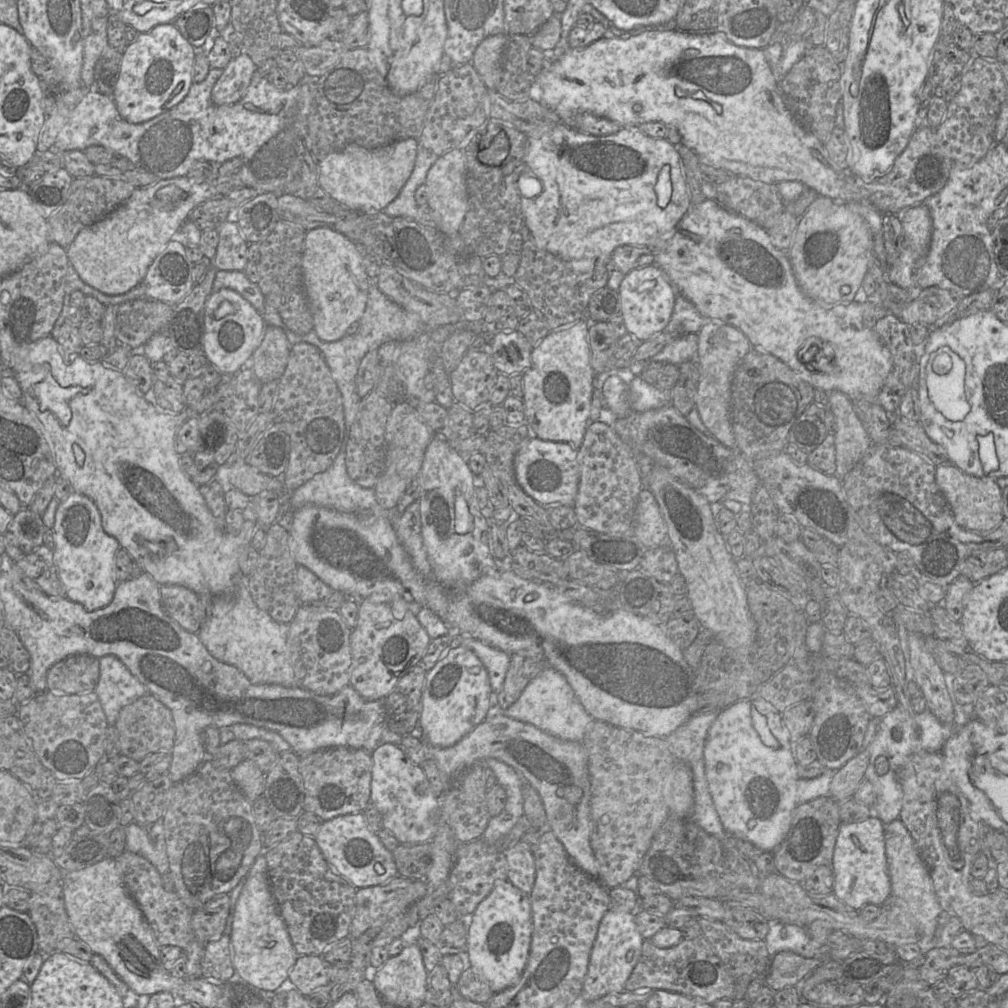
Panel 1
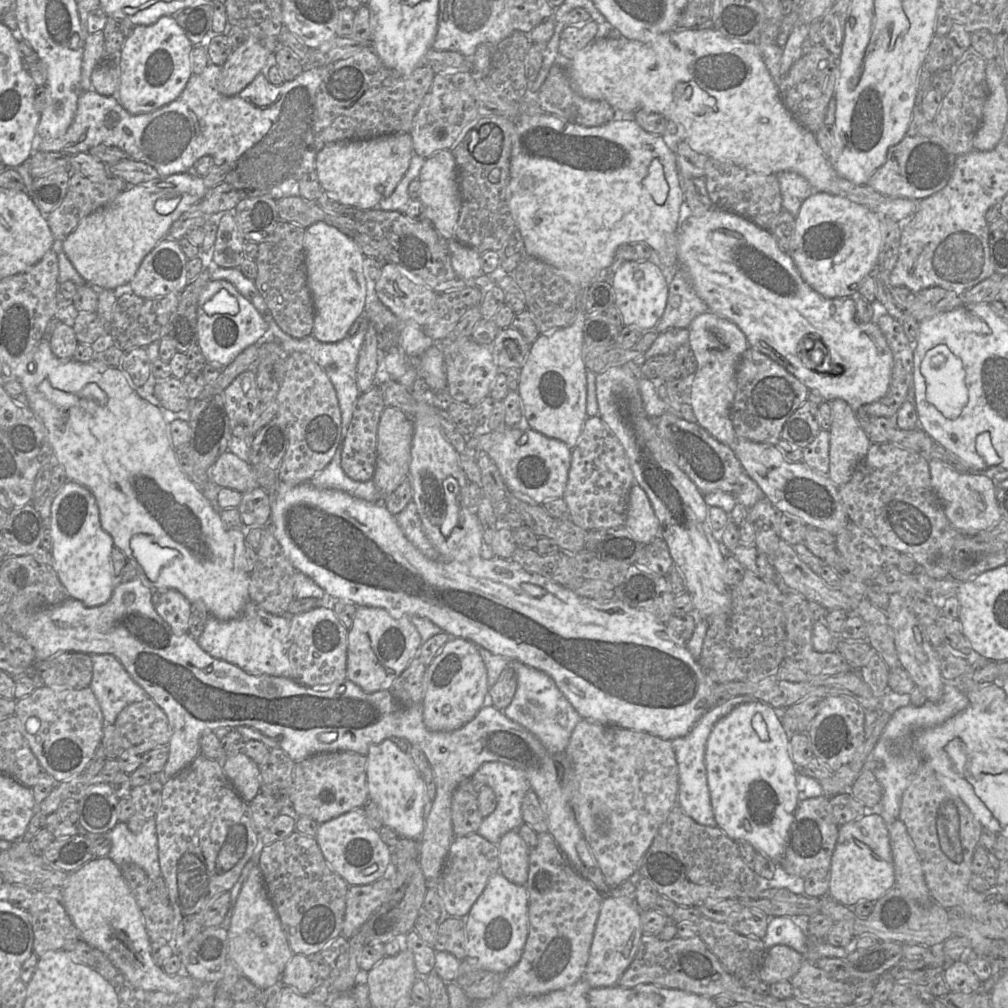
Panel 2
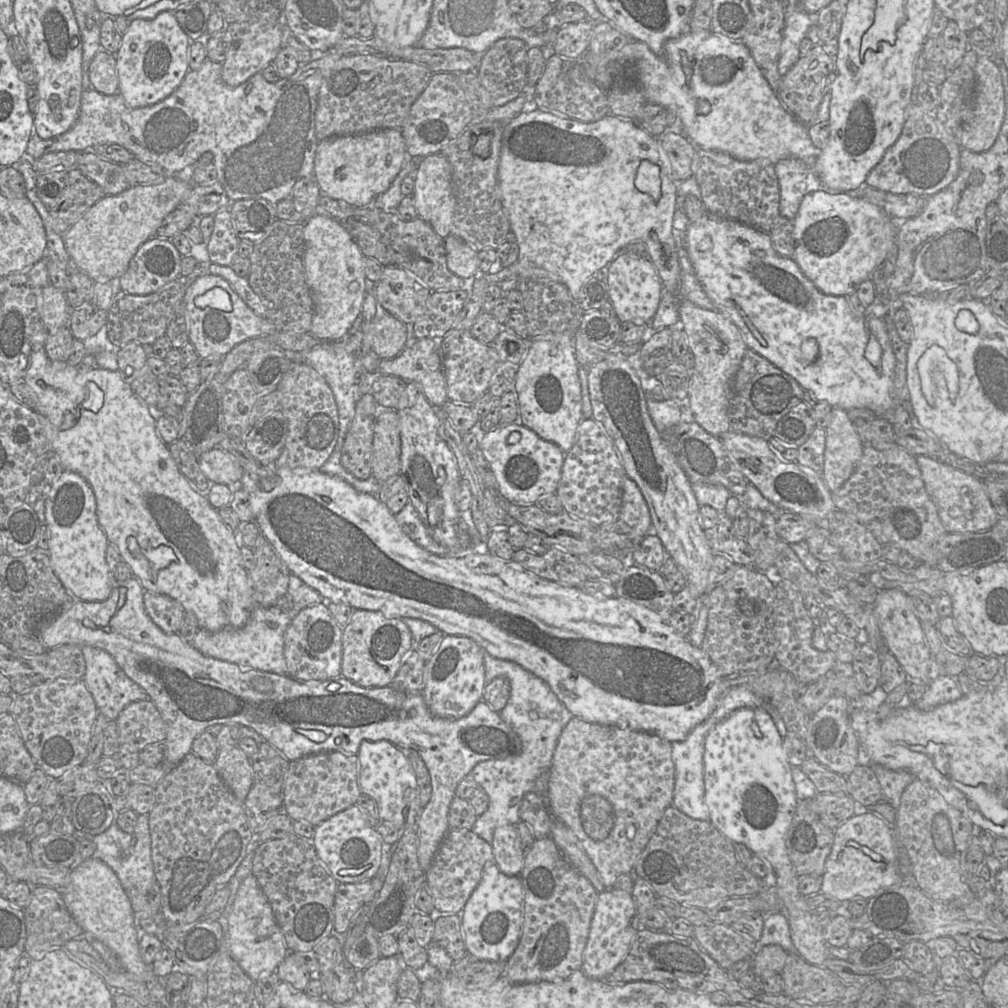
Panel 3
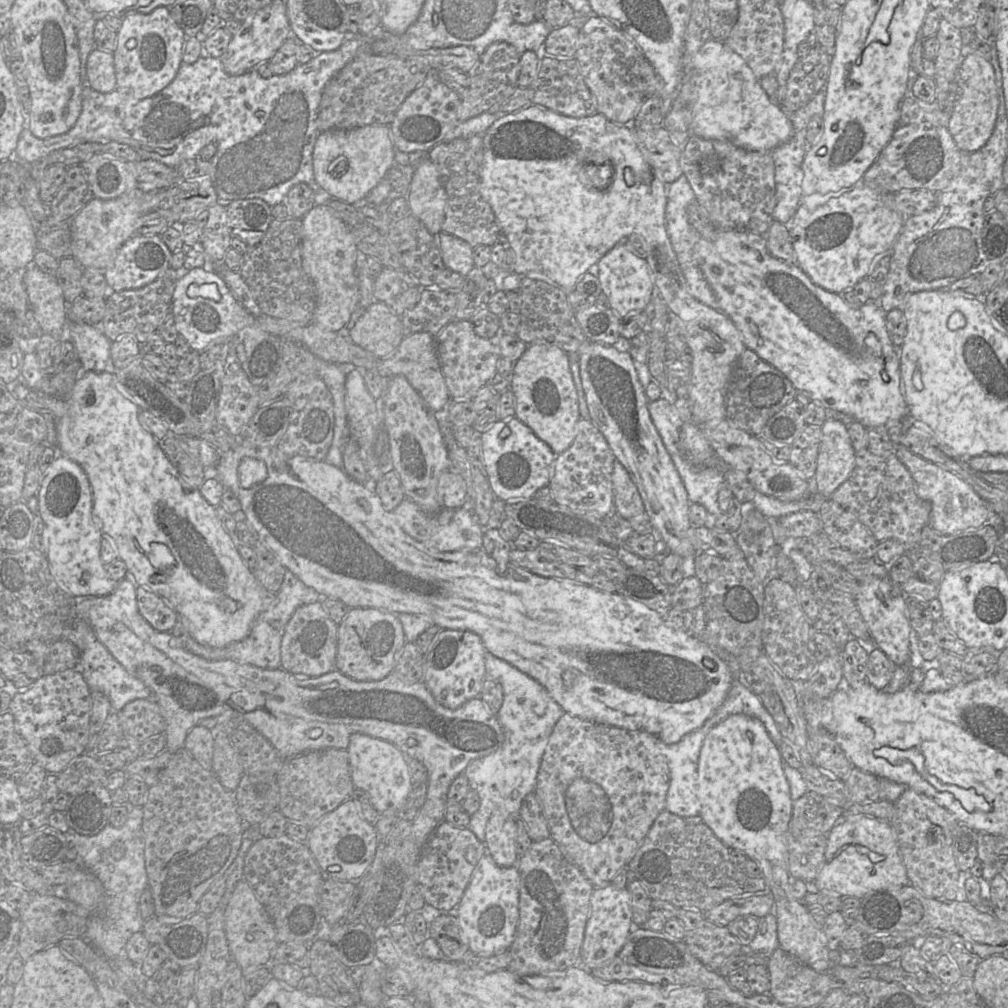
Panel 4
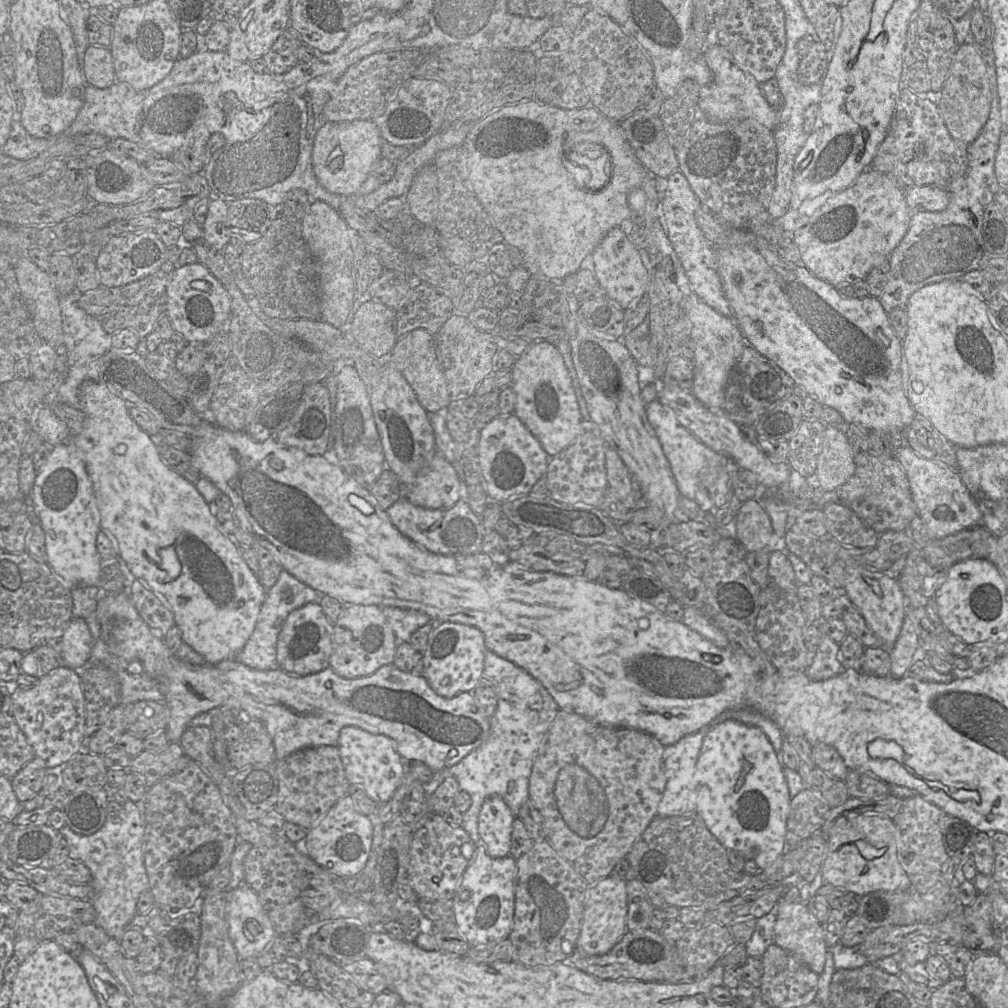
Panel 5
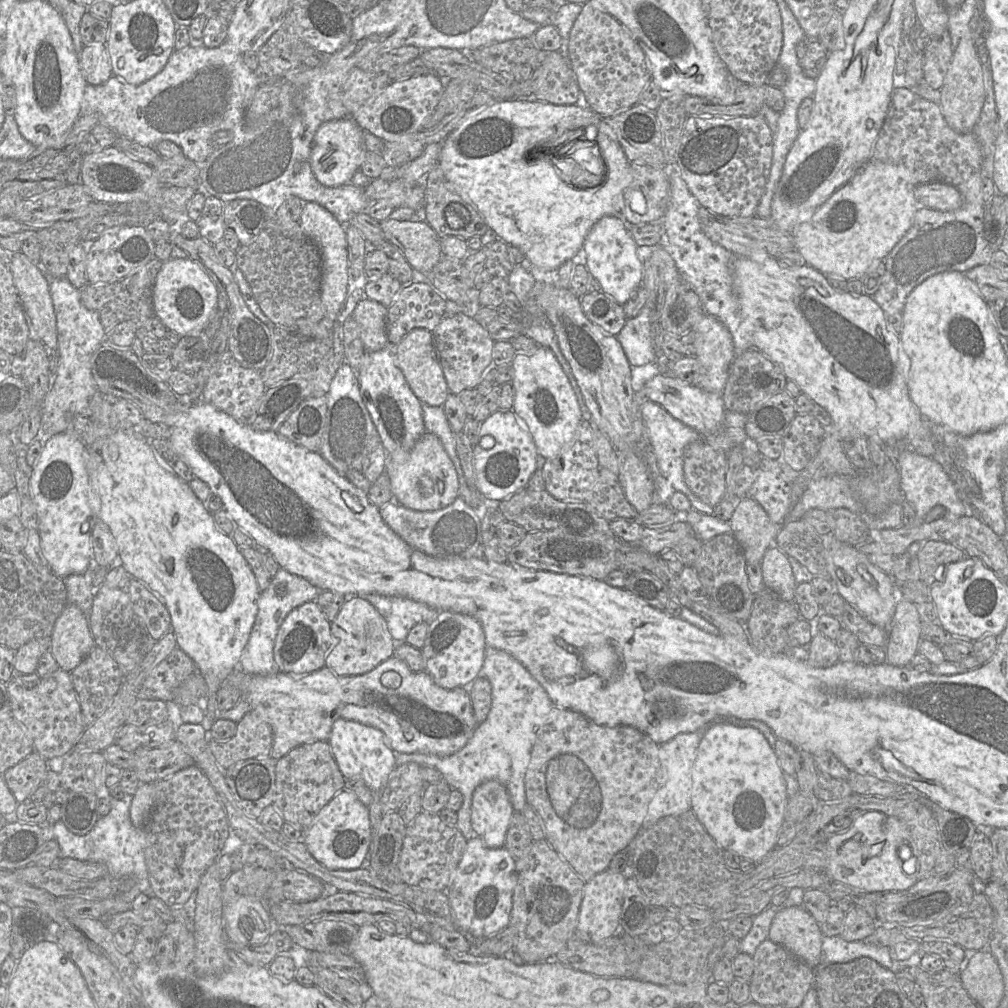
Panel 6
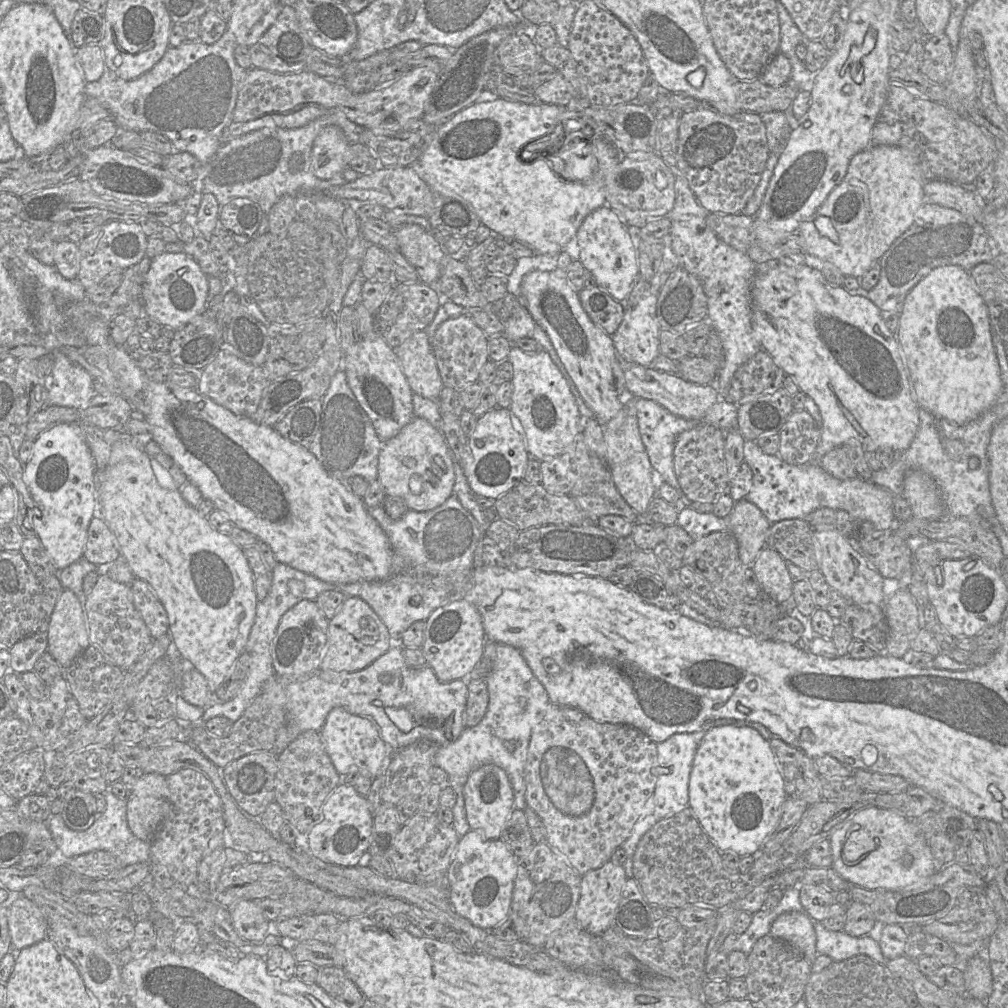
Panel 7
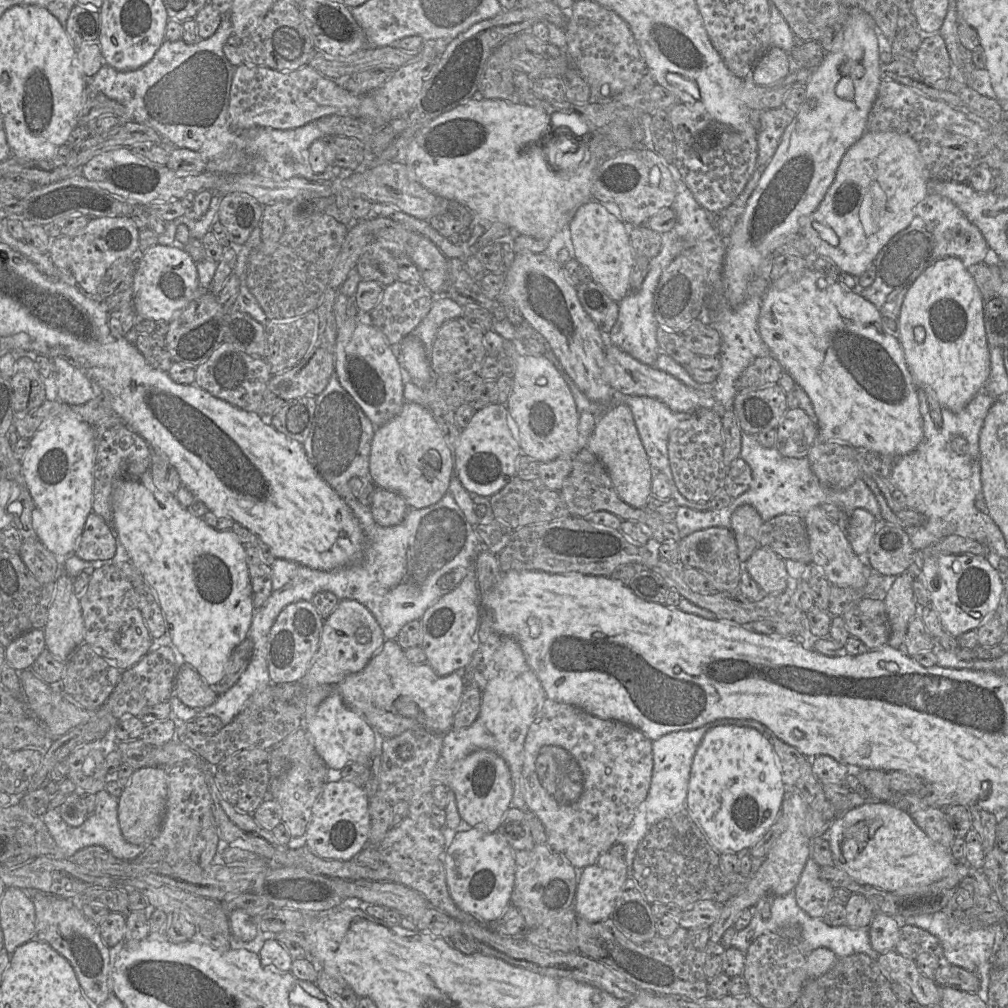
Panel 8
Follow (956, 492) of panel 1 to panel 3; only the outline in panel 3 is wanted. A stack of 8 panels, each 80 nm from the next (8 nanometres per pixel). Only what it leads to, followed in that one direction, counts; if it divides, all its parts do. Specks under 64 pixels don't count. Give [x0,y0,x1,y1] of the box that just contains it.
[916,456,998,533]

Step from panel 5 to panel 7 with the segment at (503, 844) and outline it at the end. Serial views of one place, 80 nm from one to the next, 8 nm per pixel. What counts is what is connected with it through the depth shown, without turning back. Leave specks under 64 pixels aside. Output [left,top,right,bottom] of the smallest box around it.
[463,764,514,840]

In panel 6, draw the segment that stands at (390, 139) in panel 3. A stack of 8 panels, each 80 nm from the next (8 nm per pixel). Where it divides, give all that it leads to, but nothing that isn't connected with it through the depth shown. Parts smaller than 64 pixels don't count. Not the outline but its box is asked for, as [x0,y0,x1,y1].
[311,117,367,187]

